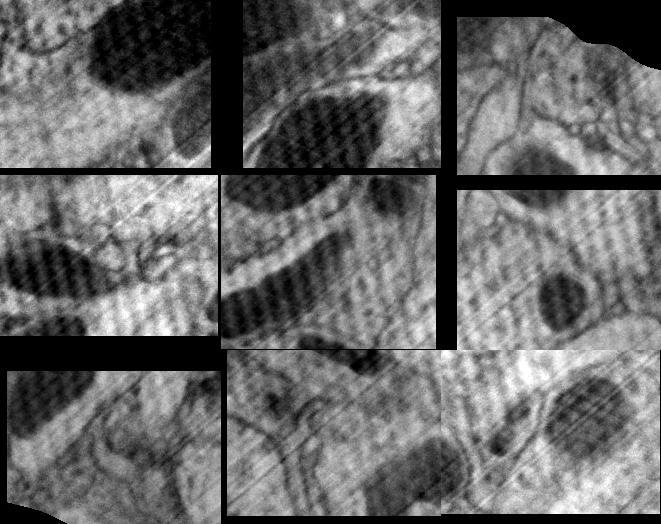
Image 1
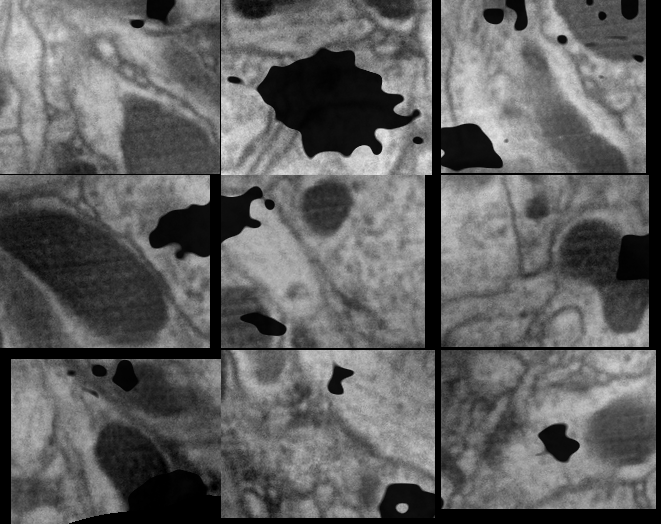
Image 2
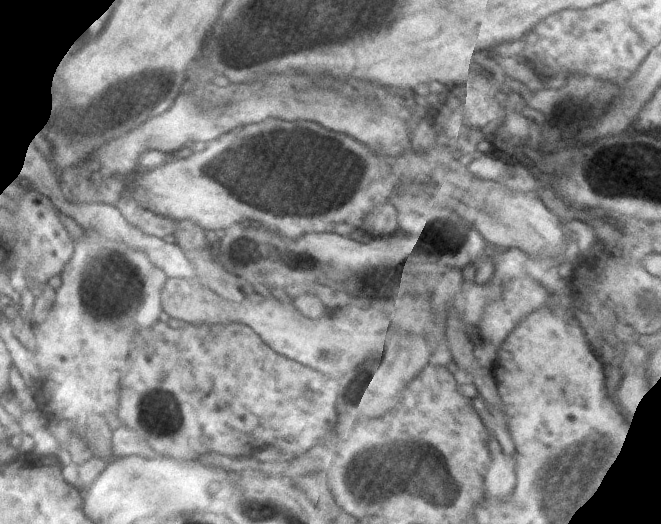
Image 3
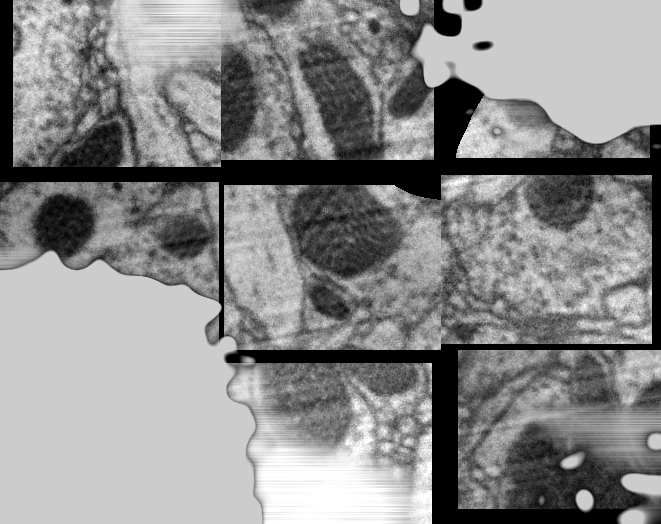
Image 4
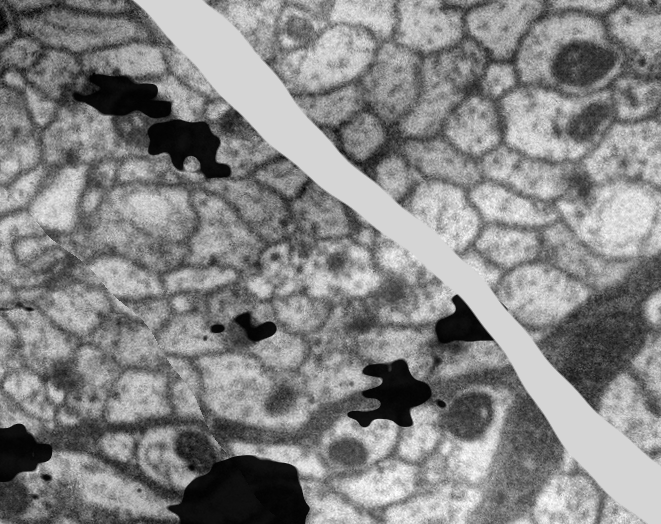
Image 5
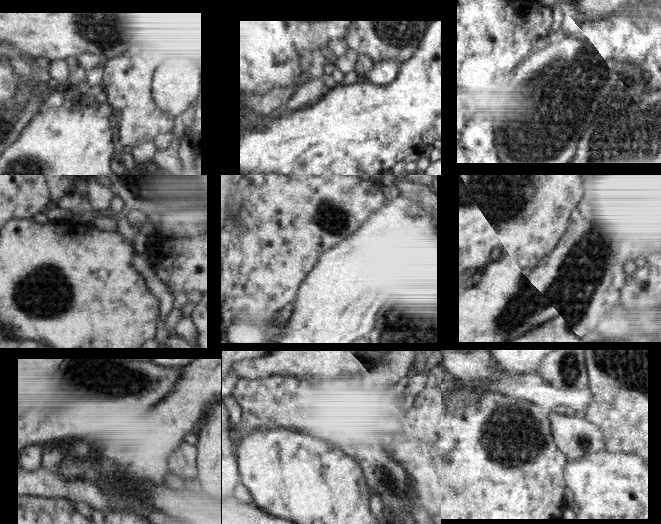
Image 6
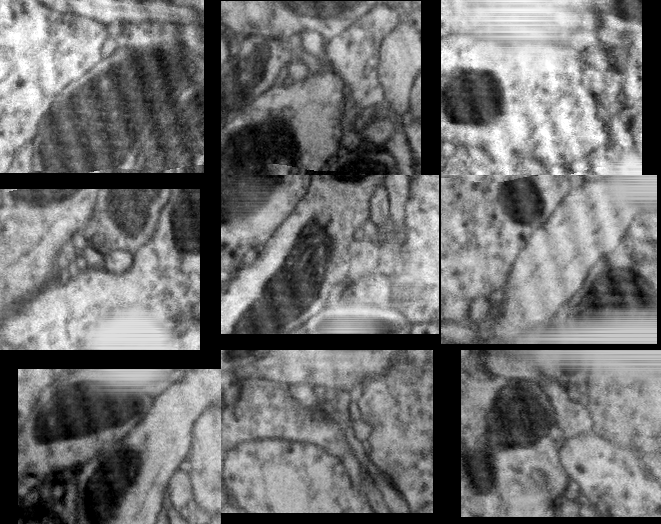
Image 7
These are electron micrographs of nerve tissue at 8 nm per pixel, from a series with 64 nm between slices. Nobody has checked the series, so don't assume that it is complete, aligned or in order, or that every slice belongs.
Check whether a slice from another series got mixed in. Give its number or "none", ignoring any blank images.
5

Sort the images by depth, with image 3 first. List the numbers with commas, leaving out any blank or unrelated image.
3, 2, 1, 7, 4, 6

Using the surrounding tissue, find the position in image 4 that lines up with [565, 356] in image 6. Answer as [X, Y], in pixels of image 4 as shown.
[320, 298]

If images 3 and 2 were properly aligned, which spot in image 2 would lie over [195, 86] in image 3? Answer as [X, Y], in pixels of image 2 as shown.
[190, 42]

